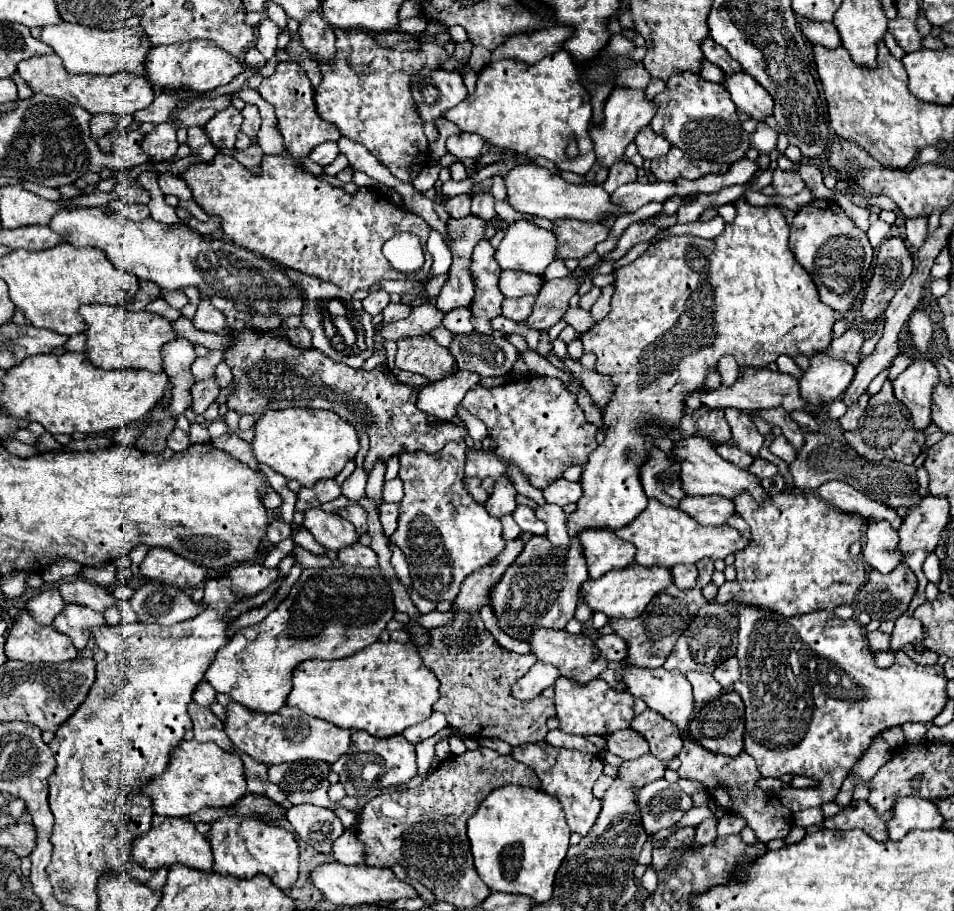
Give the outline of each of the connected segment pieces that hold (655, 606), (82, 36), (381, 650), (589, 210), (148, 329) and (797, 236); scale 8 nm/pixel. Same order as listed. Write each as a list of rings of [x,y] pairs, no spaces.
[[[670,586],[656,594],[650,604],[646,606],[644,614],[634,620],[608,620],[608,624],[614,628],[616,634],[620,634],[628,642],[628,658],[624,662],[634,664],[638,668],[658,668],[666,662],[668,654],[672,652],[676,638],[688,628],[688,624],[694,620],[700,606],[704,606],[706,600],[700,592],[700,588],[688,588],[680,590],[676,586]]]
[[[68,22],[44,26],[42,42],[54,48],[54,52],[62,58],[64,68],[68,68],[68,72],[72,74],[114,74],[126,71],[146,76],[146,56],[152,48],[148,36],[140,26],[120,30],[100,30]]]
[[[374,642],[354,656],[340,660],[306,660],[294,670],[294,688],[288,696],[288,706],[296,706],[314,718],[328,720],[338,728],[366,730],[376,738],[388,738],[402,734],[408,726],[424,722],[432,714],[432,704],[440,698],[438,678],[424,666],[418,648],[398,642]]]
[[[516,164],[506,176],[506,202],[520,214],[530,214],[548,220],[560,218],[574,218],[584,222],[600,222],[606,212],[618,214],[618,206],[610,202],[610,194],[604,192],[602,186],[574,186],[568,184],[558,174],[552,174],[548,168],[538,164]]]
[[[82,306],[80,316],[88,324],[86,348],[88,358],[100,368],[144,368],[150,372],[162,372],[162,346],[168,340],[176,340],[172,322],[152,312],[130,312],[124,306]]]
[[[814,200],[794,216],[790,226],[790,250],[802,268],[812,276],[824,304],[836,312],[852,308],[854,298],[862,290],[864,274],[872,262],[872,246],[866,232],[860,230],[836,202]]]

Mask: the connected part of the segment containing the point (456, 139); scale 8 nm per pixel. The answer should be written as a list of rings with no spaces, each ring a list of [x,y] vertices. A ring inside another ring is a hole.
[[[468,132],[454,134],[454,136],[450,136],[446,140],[446,148],[458,160],[476,158],[482,152],[482,148],[484,148],[484,138],[476,136],[476,134],[468,134]]]

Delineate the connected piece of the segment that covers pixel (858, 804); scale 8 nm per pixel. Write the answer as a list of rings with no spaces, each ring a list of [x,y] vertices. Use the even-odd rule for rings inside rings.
[[[856,800],[852,806],[844,808],[836,816],[826,818],[824,826],[828,830],[854,830],[854,828],[860,828],[868,836],[872,836],[874,840],[886,842],[888,840],[888,830],[886,830],[888,818],[890,818],[888,812],[878,814],[866,800]]]

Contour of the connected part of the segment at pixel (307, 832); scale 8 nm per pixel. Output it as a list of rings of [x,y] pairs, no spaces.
[[[312,804],[292,806],[286,818],[294,832],[320,854],[330,854],[334,840],[346,830],[334,810]]]

